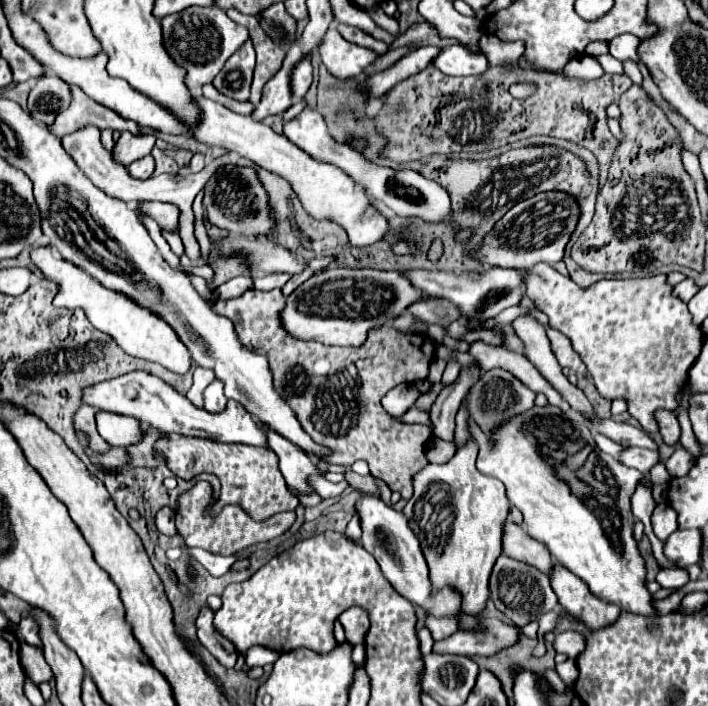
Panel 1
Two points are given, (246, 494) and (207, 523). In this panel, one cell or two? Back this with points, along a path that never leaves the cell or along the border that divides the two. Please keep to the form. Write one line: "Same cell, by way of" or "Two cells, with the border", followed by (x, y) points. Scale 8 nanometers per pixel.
Two cells, with the border (221, 505), (226, 503), (241, 505), (256, 521), (266, 520), (279, 512), (295, 511)

